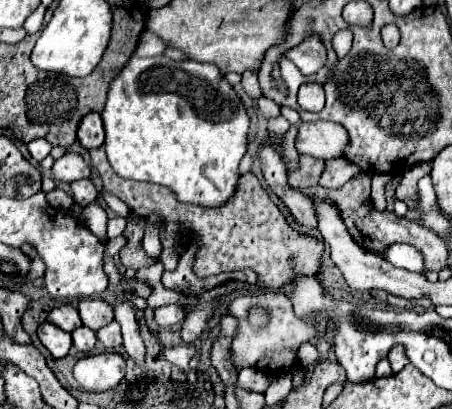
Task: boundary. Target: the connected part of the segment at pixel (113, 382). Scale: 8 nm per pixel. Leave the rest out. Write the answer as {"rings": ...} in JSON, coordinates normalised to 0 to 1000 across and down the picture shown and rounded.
{"rings":[[[257,858],[181,873],[164,892],[164,922],[190,956],[252,951],[279,917],[279,883]]]}

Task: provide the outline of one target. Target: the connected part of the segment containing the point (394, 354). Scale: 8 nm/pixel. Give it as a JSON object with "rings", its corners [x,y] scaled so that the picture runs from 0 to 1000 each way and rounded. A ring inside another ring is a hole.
{"rings":[[[874,844],[858,866],[858,878],[872,914],[885,910],[907,888],[894,863],[894,848],[889,844]]]}

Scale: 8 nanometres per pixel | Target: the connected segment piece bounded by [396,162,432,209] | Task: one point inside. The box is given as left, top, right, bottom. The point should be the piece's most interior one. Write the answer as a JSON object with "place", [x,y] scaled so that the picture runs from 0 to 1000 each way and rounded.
{"place":[900,467]}

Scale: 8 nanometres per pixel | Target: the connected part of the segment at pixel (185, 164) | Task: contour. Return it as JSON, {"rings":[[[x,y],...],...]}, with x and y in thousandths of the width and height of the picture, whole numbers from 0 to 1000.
{"rings":[[[367,134],[292,139],[248,198],[226,296],[235,315],[230,364],[248,413],[265,433],[372,457],[398,496],[442,506],[487,506],[522,472],[531,438],[527,403],[549,364],[553,281],[478,159],[398,154]]]}

